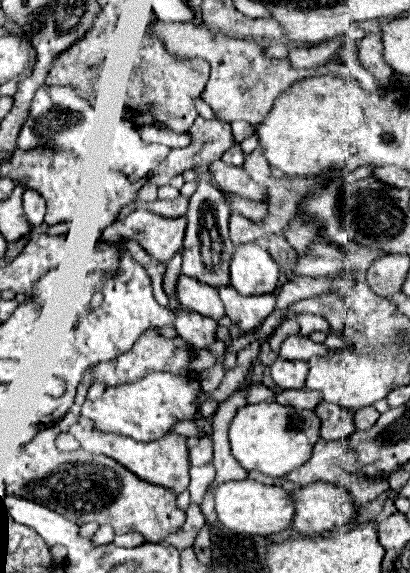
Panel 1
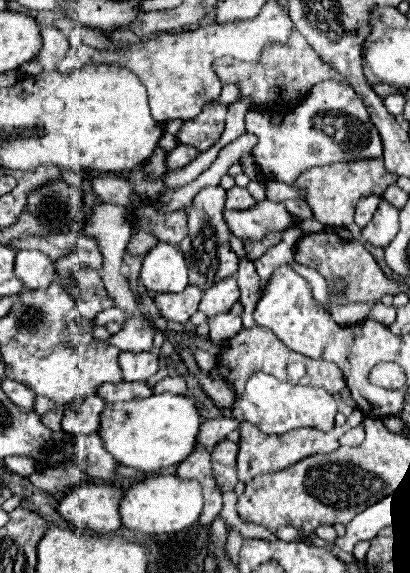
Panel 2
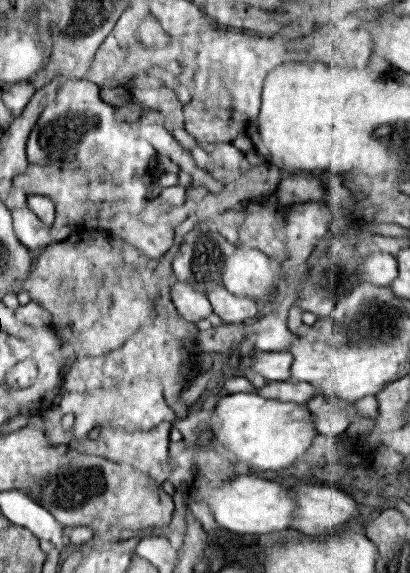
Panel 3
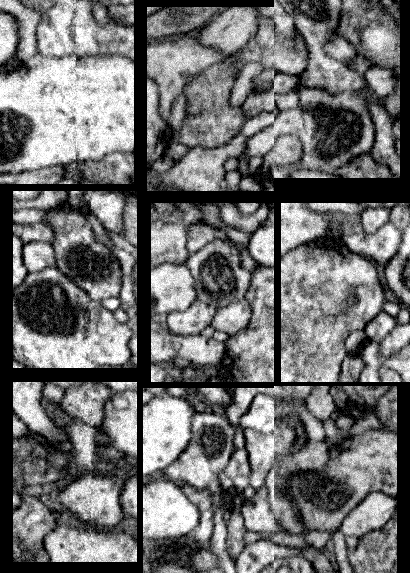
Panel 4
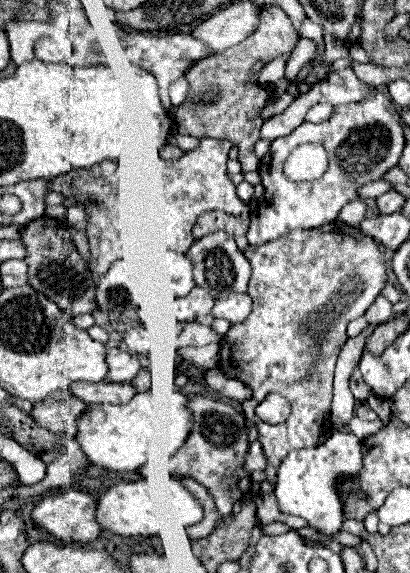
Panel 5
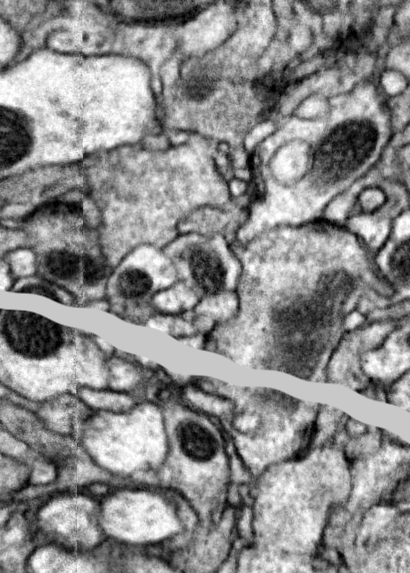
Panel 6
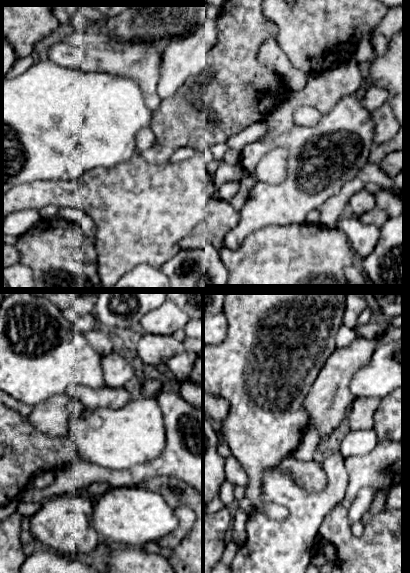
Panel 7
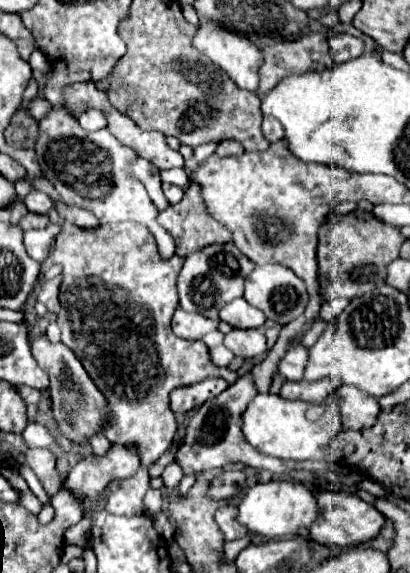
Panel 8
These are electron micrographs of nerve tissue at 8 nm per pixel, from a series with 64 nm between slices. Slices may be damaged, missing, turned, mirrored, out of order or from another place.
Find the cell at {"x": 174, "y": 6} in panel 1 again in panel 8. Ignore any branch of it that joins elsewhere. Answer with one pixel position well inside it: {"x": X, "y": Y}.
{"x": 232, "y": 53}

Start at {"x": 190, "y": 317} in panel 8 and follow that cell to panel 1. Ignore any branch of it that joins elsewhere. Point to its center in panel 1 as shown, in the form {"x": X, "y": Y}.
{"x": 193, "y": 295}

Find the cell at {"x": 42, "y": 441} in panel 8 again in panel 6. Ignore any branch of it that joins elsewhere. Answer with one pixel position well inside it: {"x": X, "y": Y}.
{"x": 367, "y": 444}

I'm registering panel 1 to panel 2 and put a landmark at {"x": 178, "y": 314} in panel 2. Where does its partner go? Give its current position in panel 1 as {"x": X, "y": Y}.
{"x": 250, "y": 321}

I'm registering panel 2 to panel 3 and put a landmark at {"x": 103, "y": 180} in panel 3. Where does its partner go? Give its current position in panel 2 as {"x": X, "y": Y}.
{"x": 306, "y": 180}

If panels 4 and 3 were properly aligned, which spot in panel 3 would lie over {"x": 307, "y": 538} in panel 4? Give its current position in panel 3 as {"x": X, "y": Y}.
{"x": 89, "y": 535}

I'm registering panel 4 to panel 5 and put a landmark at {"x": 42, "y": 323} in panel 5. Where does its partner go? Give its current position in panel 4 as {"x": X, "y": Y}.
{"x": 66, "y": 307}

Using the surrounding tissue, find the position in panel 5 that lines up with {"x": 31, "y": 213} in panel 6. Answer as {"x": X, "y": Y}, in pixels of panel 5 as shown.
{"x": 22, "y": 224}

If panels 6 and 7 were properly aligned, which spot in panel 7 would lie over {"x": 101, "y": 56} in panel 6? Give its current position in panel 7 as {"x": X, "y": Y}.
{"x": 100, "y": 73}

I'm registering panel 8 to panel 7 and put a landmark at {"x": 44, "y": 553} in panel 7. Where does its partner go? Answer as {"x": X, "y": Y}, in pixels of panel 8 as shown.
{"x": 361, "y": 546}

